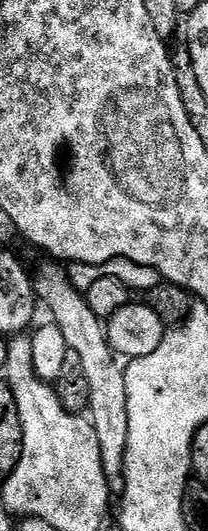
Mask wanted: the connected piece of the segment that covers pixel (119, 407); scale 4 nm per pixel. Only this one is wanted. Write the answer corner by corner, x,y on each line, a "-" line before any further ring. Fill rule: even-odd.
48,263
34,273
36,296
52,312
51,320
62,331
68,347
75,351
82,362
86,384
90,386
90,403
86,410
98,435
98,447
102,451
102,467
109,482
116,483
123,478
126,459
128,420
126,419
126,383
124,365
110,347
105,322
91,311
85,294
72,285
69,270
60,263

